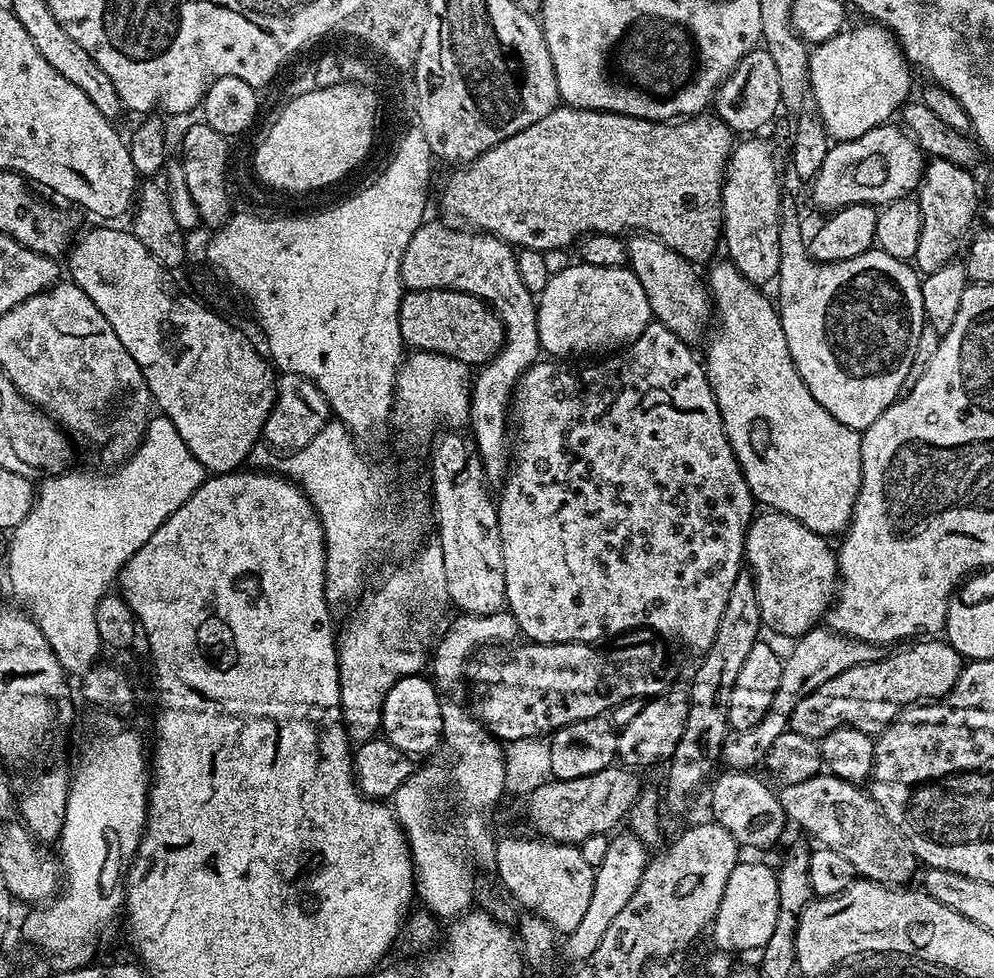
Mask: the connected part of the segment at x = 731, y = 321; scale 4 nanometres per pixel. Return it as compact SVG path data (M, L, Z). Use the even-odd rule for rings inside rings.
M724 258L721 264L713 263L712 269L706 272L706 283L708 291L712 294L712 302L714 305L714 329L716 333L707 341L708 353L702 356L702 363L705 373L708 377L708 385L712 388L712 393L716 399L716 405L720 411L720 417L724 423L724 433L730 442L730 446L736 455L736 461L740 463L742 474L746 478L748 488L752 492L752 499L757 505L763 506L765 509L781 512L790 518L794 518L798 522L802 522L802 526L806 526L810 530L814 530L814 534L825 538L832 538L832 535L843 533L847 529L848 524L852 520L852 511L856 505L858 498L858 490L862 482L862 446L860 445L861 433L857 429L846 426L842 422L838 422L838 418L834 418L834 414L827 412L823 406L816 401L814 394L810 394L810 390L806 386L806 382L802 382L802 378L798 374L798 370L794 366L794 358L790 358L790 346L786 346L786 330L782 330L782 322L780 321L780 313L777 305L772 304L763 296L761 289L757 285L750 283L741 272L732 265L732 261Z

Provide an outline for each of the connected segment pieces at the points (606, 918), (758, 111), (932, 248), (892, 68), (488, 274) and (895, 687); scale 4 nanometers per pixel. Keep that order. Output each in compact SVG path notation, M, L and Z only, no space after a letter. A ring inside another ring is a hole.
M630 830L623 831L617 831L609 839L606 856L601 864L595 867L596 881L590 906L582 922L578 922L576 929L567 933L565 939L568 941L564 944L564 956L568 960L591 961L594 950L598 950L598 942L602 942L602 934L606 934L610 922L614 922L614 917L626 907L626 902L630 902L634 890L638 890L638 882L642 882L642 874L650 859L649 849Z
M757 46L747 52L738 62L738 66L720 83L714 101L715 115L727 128L736 134L756 134L781 111L782 86L778 79L778 70L774 67L774 58L763 46ZM744 132L744 133L740 133Z
M935 158L927 161L918 187L922 232L918 234L918 250L914 261L915 267L921 273L933 272L957 259L958 253L973 227L972 219L976 216L978 182L976 186L976 180L972 175L973 173L969 169L958 166L954 162Z
M875 22L863 23L815 45L808 54L816 110L835 141L856 139L891 121L891 116L896 116L909 99L908 91L912 88L913 69L890 29Z
M425 222L410 238L410 246L406 246L406 254L402 254L400 281L405 289L420 291L435 288L452 288L454 291L464 291L474 295L491 305L491 308L504 324L504 347L488 364L475 373L472 381L472 414L470 417L471 435L477 450L480 451L480 461L484 467L484 478L489 485L503 485L510 471L510 452L504 449L504 443L510 440L510 405L524 372L537 360L541 359L542 349L539 342L538 318L536 317L537 297L522 284L521 275L516 265L517 253L513 245L490 236L487 232L454 228L447 222L431 224Z
M920 638L904 647L908 646L901 652L881 655L879 660L869 664L854 666L838 674L838 678L830 678L830 682L818 686L818 690L794 706L791 731L806 734L814 741L839 728L857 728L879 734L903 709L945 696L954 682L958 682L966 663L964 657L944 638Z

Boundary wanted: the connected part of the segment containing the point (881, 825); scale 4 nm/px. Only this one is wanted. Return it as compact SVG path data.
M821 774L806 778L806 782L785 784L778 795L785 817L805 828L819 847L843 854L854 866L857 877L885 884L887 888L899 888L909 883L916 868L918 872L918 861L910 842L892 825L890 818L882 814L863 787L831 774Z

